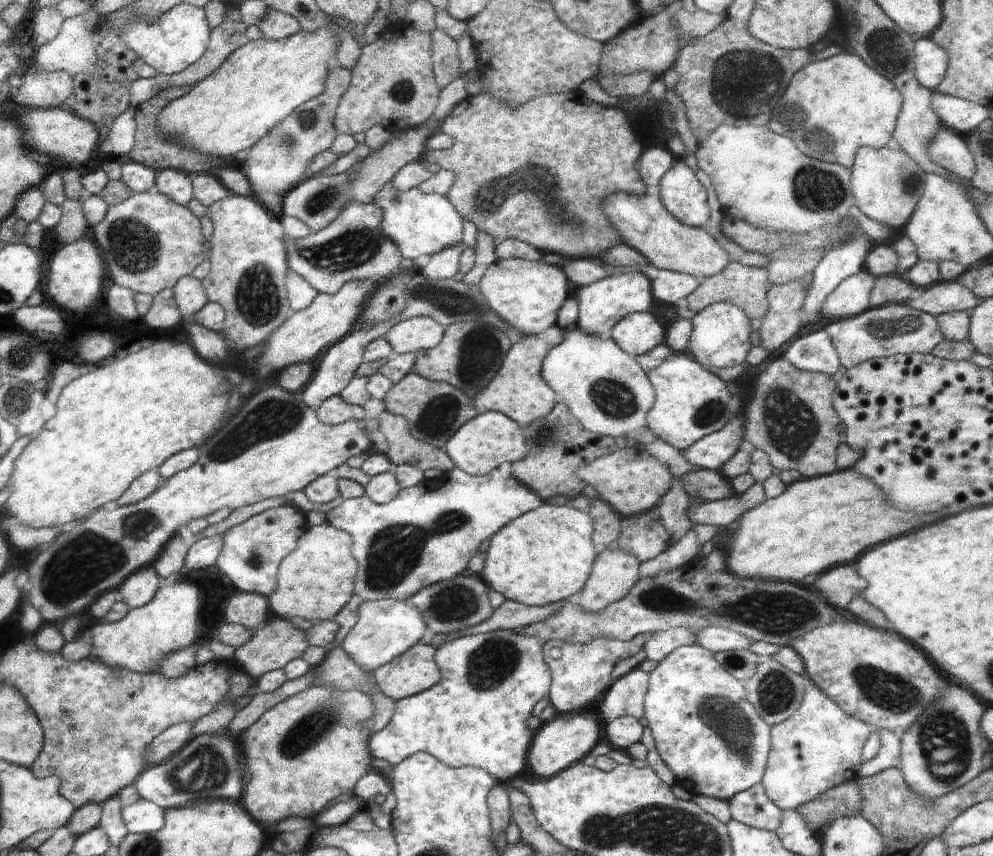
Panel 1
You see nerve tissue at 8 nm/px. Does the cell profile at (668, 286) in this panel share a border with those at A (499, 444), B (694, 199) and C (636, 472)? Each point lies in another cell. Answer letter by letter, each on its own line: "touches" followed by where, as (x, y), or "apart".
A: apart
B: apart
C: apart

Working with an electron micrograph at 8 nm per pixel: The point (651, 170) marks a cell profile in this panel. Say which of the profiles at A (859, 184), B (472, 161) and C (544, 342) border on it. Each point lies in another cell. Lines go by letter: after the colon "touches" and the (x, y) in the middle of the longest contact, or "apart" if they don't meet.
A: apart
B: touches (638, 171)
C: apart

